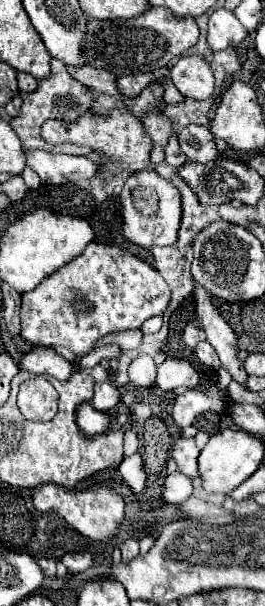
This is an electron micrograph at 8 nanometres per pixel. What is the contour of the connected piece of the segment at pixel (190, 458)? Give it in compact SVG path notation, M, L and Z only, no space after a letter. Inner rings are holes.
M180 437L172 447L172 459L178 465L178 471L182 471L184 475L190 475L190 477L198 477L198 465L196 465L198 453L200 451L198 451L194 439Z

